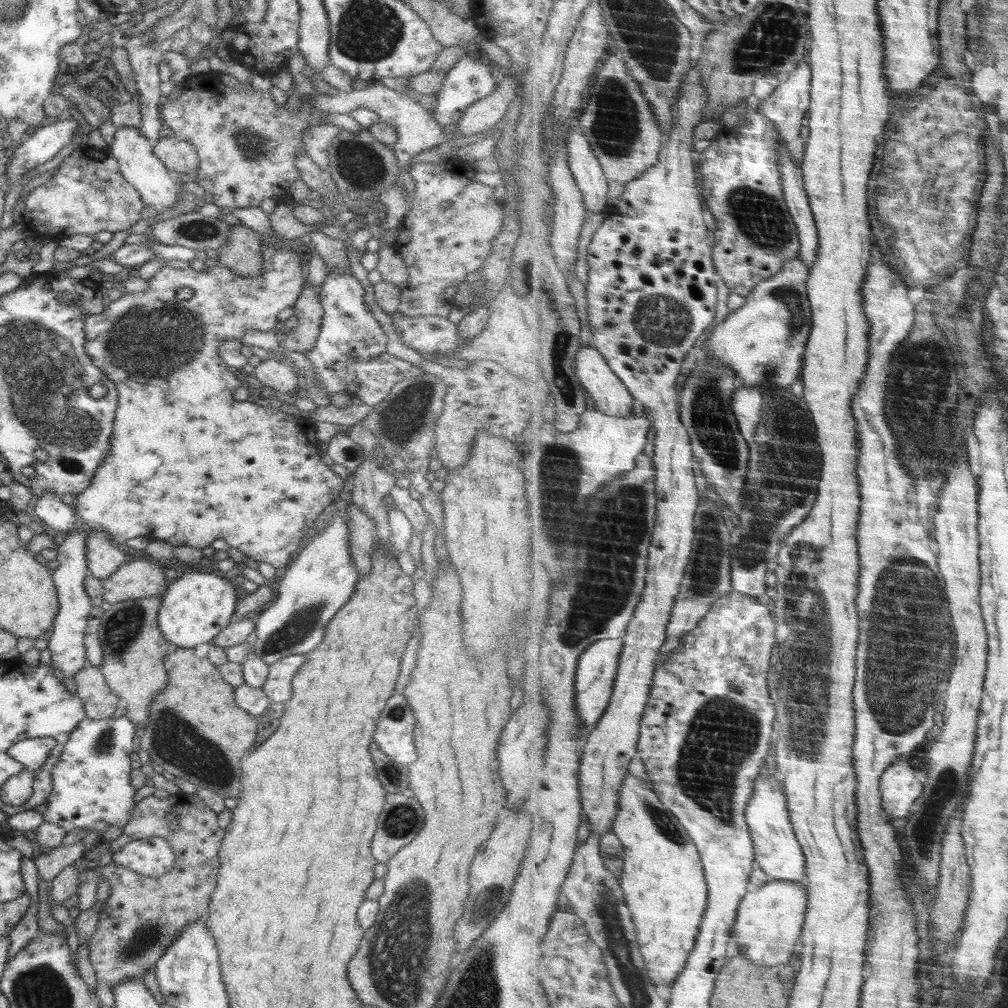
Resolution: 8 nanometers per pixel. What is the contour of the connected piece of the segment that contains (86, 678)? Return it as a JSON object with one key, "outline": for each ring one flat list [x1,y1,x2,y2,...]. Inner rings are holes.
{"outline":[[88,663,74,676,74,680,77,684,75,694,83,702,86,717,91,719,112,717,121,698,111,691,98,667]]}

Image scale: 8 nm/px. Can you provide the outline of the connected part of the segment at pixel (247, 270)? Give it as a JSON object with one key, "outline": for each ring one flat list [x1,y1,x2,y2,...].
{"outline":[[236,221,227,241,219,248,217,260,241,277,261,275,264,243,262,234]]}

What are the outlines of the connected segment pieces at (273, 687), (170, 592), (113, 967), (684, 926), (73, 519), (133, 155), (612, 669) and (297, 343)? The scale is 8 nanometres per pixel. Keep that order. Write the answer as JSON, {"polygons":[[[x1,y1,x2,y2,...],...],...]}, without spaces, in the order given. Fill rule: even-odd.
{"polygons":[[[292,654,268,665,269,674,261,689,271,702,284,704,289,700,292,696,292,679,300,666,304,666,305,660,305,654]],[[183,570,181,576,167,586,158,609,158,624,168,642,180,648,194,649,198,644,212,642,213,638,231,621,237,603,236,591,231,583,223,577,200,571]],[[182,792,170,795,165,799,158,799,150,795,135,804,131,812,131,818,122,828,122,834,109,841,110,849,114,853,123,848,131,840,136,841,148,837,160,837,168,841,175,852,174,867,164,877,156,878,140,875,130,868,118,865,113,859,106,867,101,868,104,878,110,885,110,897,99,906,99,924,90,940,90,962,96,972,97,982,105,982,111,990,120,982,131,978,142,979,146,971,152,971,156,962,164,954,164,951,180,936,180,932,194,924,196,919,204,918,209,912,210,896,216,889,216,878,220,868,219,848,226,834,225,829,220,828,217,821,217,813,193,794],[166,811,170,816,179,818,180,828,171,831,166,823]],[[628,775,621,790,620,812,616,817,614,832,625,844,626,863,621,884,628,907,632,909,638,927,638,942,647,962,651,979,658,983,674,983,684,972,692,950,698,944,698,932,711,901,707,874,699,847,681,820,663,803,659,792,642,778]],[[46,491,34,503,35,514,32,517,43,522,50,534,68,533,79,522,75,511,61,498,54,491]],[[120,127,115,130,114,140,107,148,108,152,118,161,120,172,126,182,138,191,144,203,152,208,152,217,146,220,139,220,132,225,131,233,147,233,148,227,154,222,157,214,172,208,181,200,182,192,179,193,176,187,175,175,161,163,161,160,154,154,154,143,150,142,137,128]],[[623,638,606,639,592,645,580,659,576,676,577,709,587,727,598,724,611,705,624,649,625,640]],[[304,281,294,312,298,317,297,325,289,330,282,346,284,349,304,352,311,349,313,342,318,338,323,317,323,306,319,299,318,289,315,289,309,281]]]}

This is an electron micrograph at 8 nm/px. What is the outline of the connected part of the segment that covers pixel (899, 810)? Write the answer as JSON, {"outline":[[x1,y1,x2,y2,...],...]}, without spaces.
{"outline":[[900,759,887,770,883,776,881,789,883,790,884,808,888,816,894,818,908,818,914,804,923,796,926,784,916,776,916,768]]}

